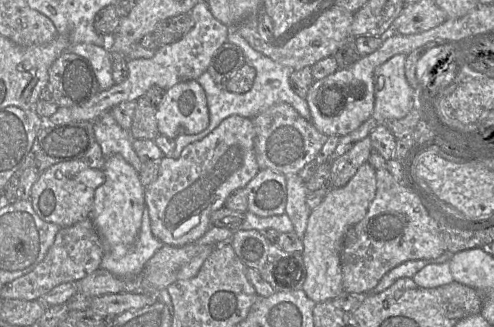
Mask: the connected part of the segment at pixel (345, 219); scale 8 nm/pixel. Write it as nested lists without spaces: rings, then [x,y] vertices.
[[[367,161],[345,186],[328,190],[320,205],[311,211],[303,237],[306,278],[302,289],[315,303],[332,301],[344,291],[340,264],[343,239],[348,230],[366,216],[376,190],[376,169]]]

